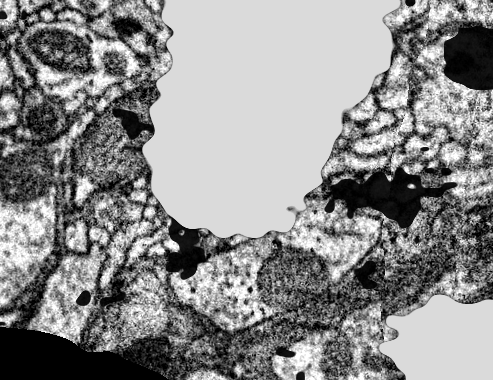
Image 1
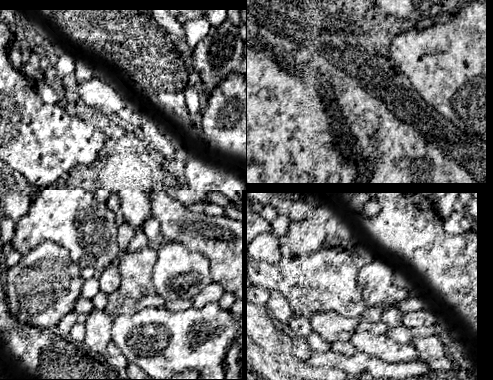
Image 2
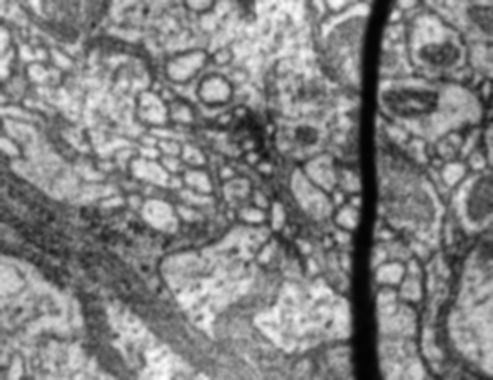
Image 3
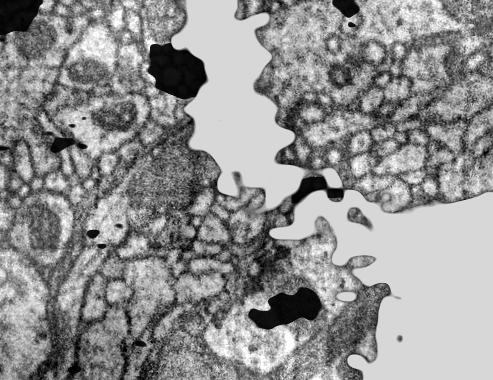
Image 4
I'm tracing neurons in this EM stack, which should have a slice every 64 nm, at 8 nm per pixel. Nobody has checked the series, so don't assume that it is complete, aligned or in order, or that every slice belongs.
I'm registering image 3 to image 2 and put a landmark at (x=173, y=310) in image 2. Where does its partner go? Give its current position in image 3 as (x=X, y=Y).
(x=438, y=81)

